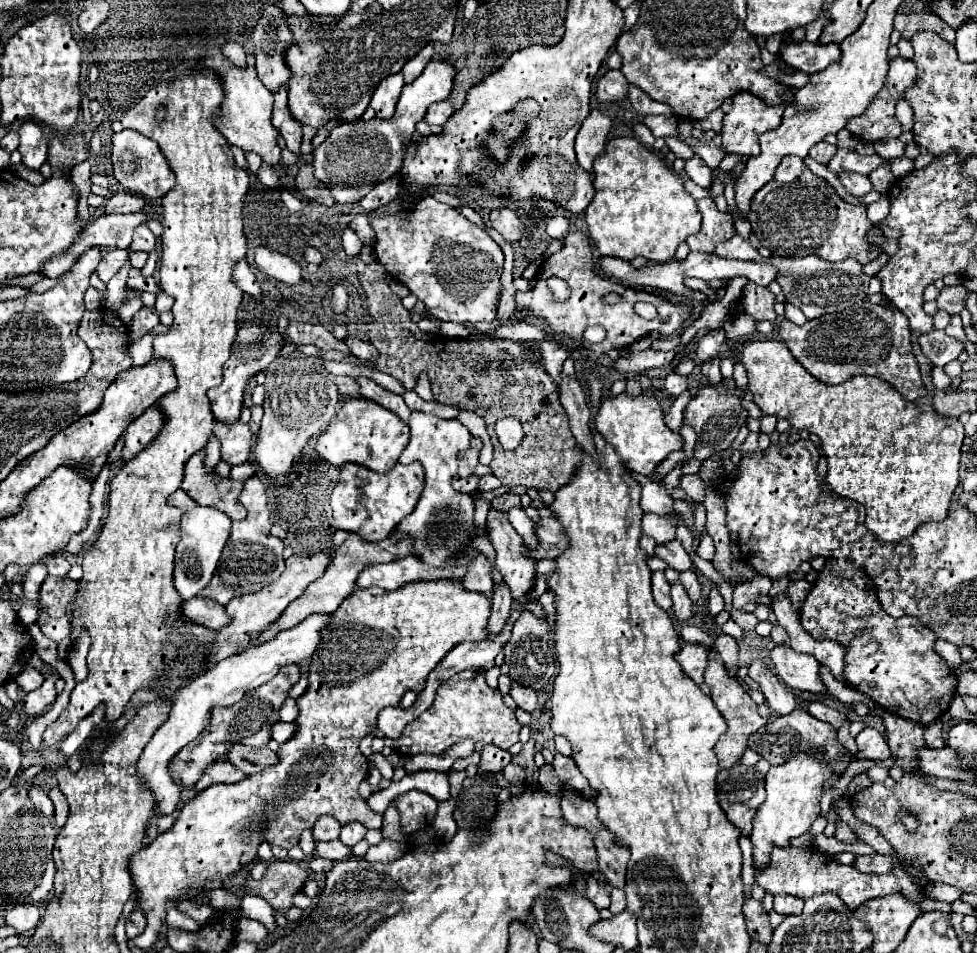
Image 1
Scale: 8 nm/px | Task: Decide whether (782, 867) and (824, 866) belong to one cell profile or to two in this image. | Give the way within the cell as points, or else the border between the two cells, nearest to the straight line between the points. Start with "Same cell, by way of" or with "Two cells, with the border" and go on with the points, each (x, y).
Same cell, by way of (803, 866)

